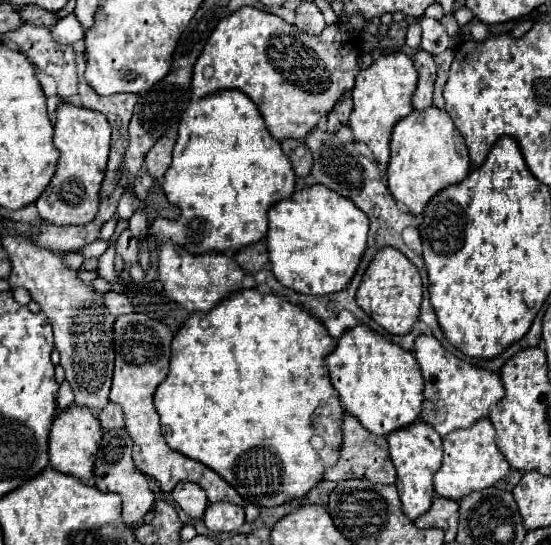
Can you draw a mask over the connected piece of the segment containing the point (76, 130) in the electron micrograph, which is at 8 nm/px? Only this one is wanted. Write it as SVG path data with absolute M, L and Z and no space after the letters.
M63 101L57 109L53 143L61 151L61 159L57 163L53 181L35 203L39 219L59 227L91 223L99 211L99 191L109 159L111 125L101 113Z

